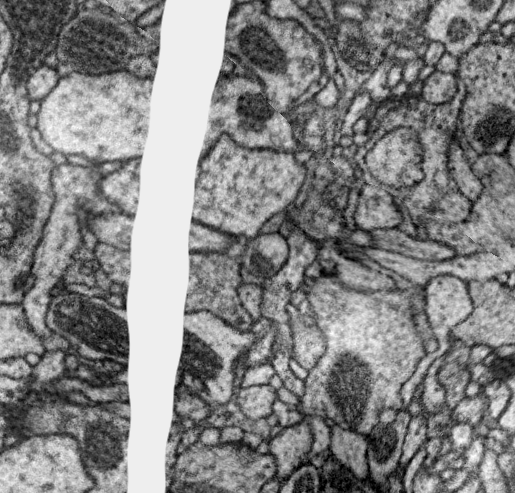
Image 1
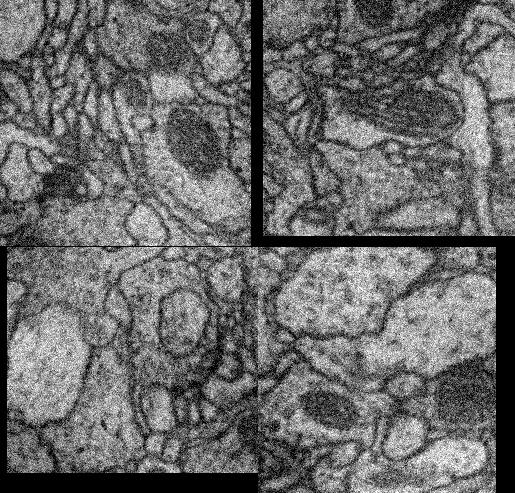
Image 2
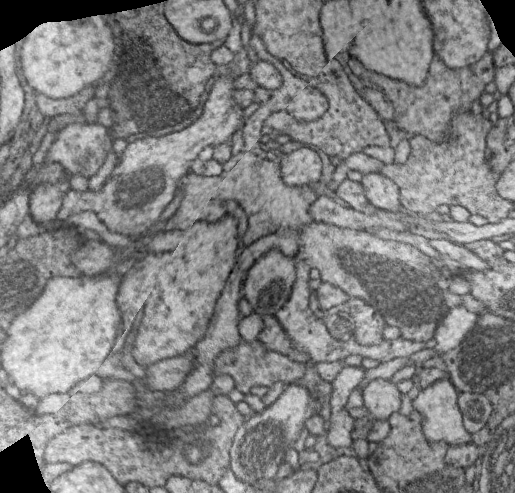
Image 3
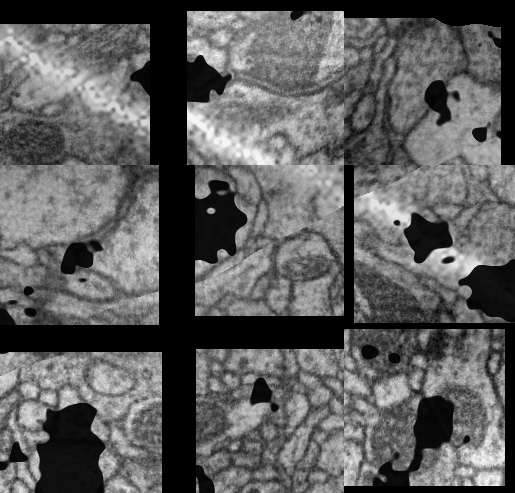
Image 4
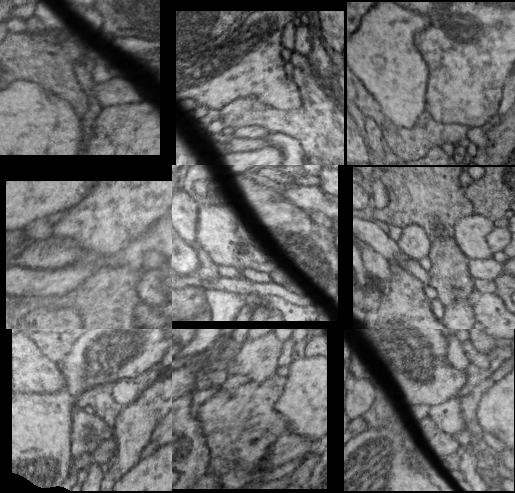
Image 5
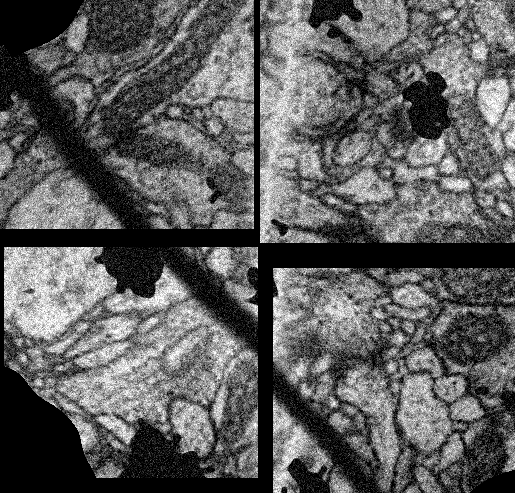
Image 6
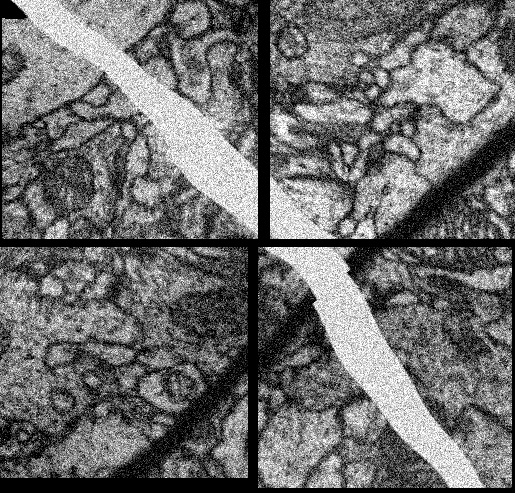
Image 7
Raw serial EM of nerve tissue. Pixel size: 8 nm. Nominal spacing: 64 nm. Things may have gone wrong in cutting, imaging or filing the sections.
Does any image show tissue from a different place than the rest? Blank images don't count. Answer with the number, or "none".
7

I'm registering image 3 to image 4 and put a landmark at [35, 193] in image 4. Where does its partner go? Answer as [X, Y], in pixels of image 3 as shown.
[45, 350]

